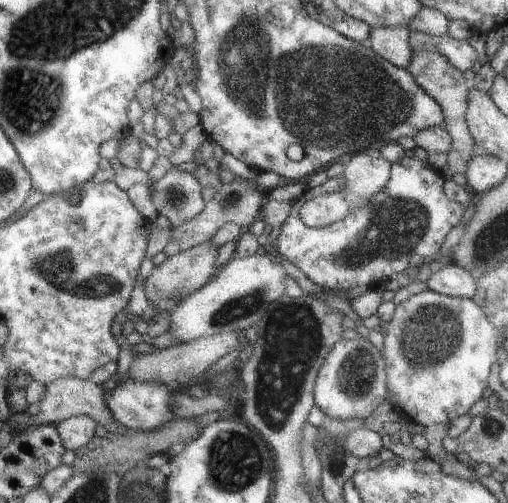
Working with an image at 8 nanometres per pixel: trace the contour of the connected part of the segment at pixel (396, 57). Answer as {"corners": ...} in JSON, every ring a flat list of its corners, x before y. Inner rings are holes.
{"corners":[[406,25,372,27,368,38,362,43,394,66,406,69,413,55,410,33,411,29]]}

